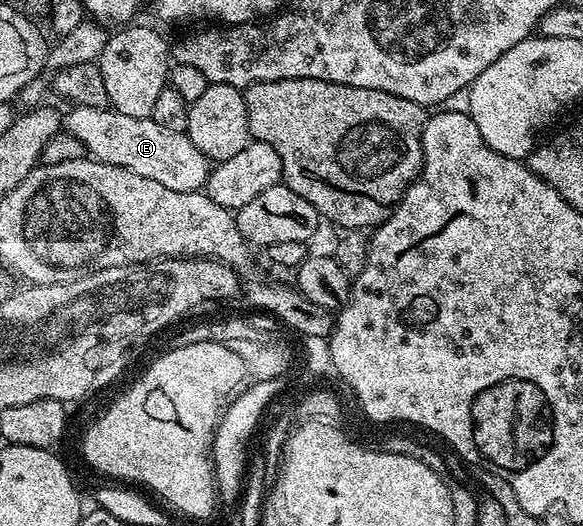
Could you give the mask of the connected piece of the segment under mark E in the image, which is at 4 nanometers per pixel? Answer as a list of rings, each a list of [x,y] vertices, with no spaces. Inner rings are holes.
[[[77,105],[70,112],[65,117],[66,132],[77,135],[94,160],[137,171],[137,175],[145,175],[145,179],[157,179],[157,183],[161,183],[161,187],[169,187],[169,191],[194,193],[206,186],[212,162],[188,139],[186,133],[169,131],[169,127],[161,127],[161,123],[150,116],[121,115],[110,107],[98,109]]]

